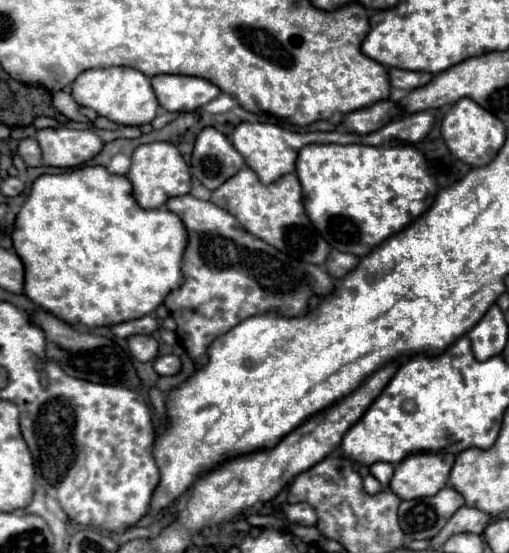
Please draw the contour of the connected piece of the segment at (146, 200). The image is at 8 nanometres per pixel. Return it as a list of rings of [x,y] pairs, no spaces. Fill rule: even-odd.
[[[148,143],[140,145],[132,155],[132,167],[126,175],[134,187],[134,199],[144,209],[158,209],[168,201],[168,197],[186,195],[192,189],[192,175],[190,167],[186,165],[184,157],[172,143]]]

